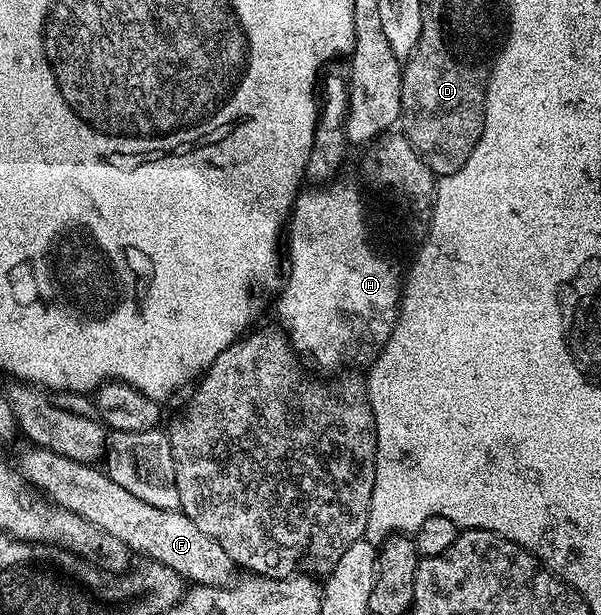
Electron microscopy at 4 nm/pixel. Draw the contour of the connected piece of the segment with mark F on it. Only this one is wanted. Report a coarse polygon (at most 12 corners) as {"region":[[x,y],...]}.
{"region":[[32,445],[21,478],[199,587],[235,565],[181,510]]}

